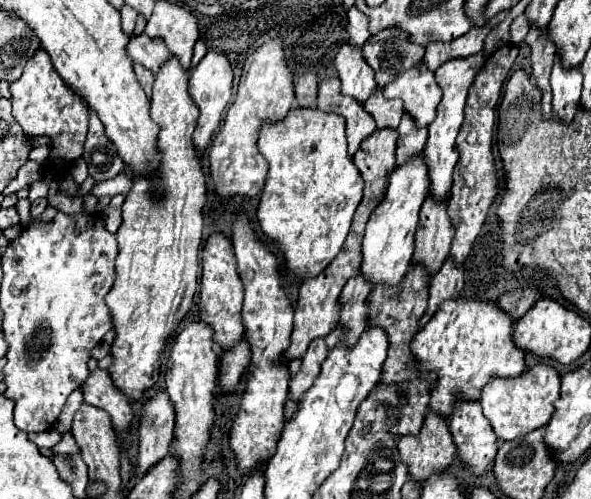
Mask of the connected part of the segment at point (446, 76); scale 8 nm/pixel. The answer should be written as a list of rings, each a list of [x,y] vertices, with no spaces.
[[[476,53],[470,55],[466,59],[452,59],[446,61],[444,65],[440,65],[436,69],[436,83],[442,89],[442,101],[438,105],[438,115],[436,119],[428,125],[428,141],[426,147],[422,151],[424,163],[428,167],[428,177],[430,177],[430,197],[434,197],[434,201],[442,201],[448,197],[450,189],[452,189],[452,171],[458,163],[458,147],[456,147],[456,135],[458,129],[462,125],[462,117],[464,117],[464,103],[466,103],[466,95],[468,89],[476,77],[476,71],[484,65],[484,53]]]

